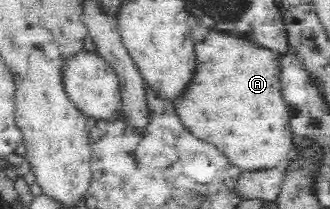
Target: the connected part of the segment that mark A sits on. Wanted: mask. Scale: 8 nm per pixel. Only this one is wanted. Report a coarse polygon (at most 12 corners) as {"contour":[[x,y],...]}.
{"contour":[[210,30],[175,103],[243,171],[294,153],[281,55]]}

